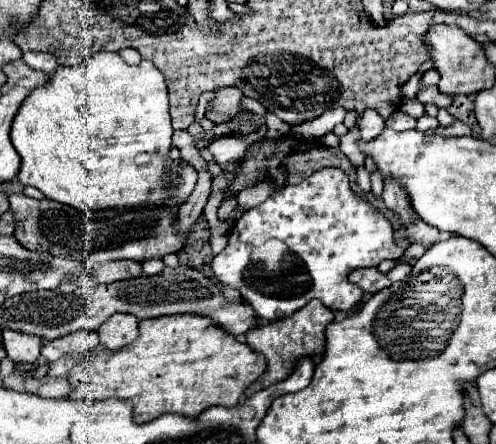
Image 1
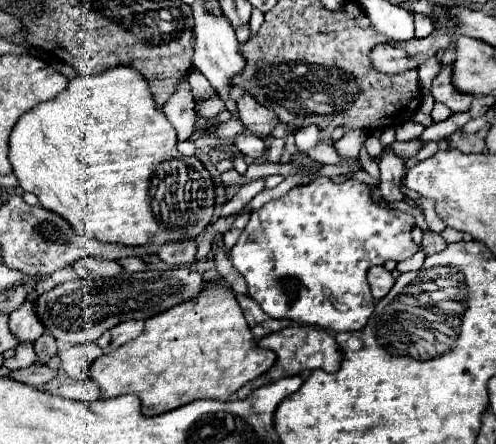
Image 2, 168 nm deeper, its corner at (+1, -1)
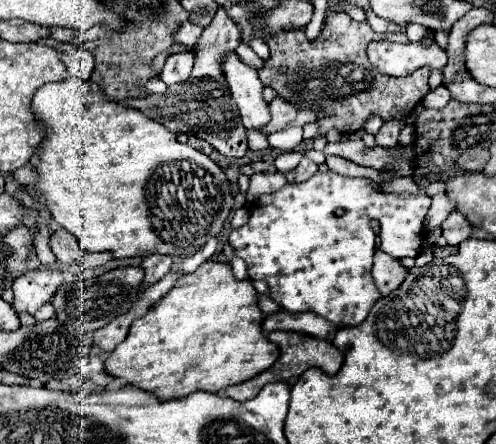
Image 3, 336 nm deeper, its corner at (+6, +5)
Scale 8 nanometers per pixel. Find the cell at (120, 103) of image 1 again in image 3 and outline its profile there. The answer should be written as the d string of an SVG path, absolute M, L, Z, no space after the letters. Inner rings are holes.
M68 78L62 82L54 82L54 84L44 84L32 98L32 112L38 118L38 122L42 124L44 136L46 136L44 142L40 142L36 156L34 156L36 158L36 172L38 172L38 180L36 180L34 188L40 194L40 198L44 200L44 204L50 210L56 224L60 224L64 230L72 232L80 240L82 250L86 250L86 252L110 250L110 252L114 252L114 258L148 256L154 252L168 254L168 256L192 256L196 250L200 250L206 244L208 236L218 236L222 232L222 222L228 218L228 212L234 206L234 200L230 194L230 184L228 184L224 172L220 170L220 166L216 162L212 162L202 152L194 150L188 144L178 142L176 136L168 128L164 128L164 124L160 124L158 120L144 116L136 108L122 106L120 102L108 98L98 84L82 82L78 78Z

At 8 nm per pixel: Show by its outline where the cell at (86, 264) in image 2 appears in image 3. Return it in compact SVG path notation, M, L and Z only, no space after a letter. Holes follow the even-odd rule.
M56 228L50 236L50 248L56 254L60 264L76 264L84 252L80 252L80 244L76 244L76 236L68 234L64 228Z

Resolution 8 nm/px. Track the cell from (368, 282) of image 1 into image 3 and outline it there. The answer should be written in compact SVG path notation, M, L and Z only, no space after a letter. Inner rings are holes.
M376 252L374 266L372 266L372 278L380 294L388 296L392 290L396 290L404 282L406 268L396 258L384 252Z

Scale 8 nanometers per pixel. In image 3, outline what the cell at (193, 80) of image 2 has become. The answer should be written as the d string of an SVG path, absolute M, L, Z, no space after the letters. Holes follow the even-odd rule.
M184 22L184 24L180 26L180 30L174 34L174 40L178 43L192 46L192 44L196 43L198 38L200 38L200 32L202 32L200 26L196 26L196 24L192 24L192 22Z

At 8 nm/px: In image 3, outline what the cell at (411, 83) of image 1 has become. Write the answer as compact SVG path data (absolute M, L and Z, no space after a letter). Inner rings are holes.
M380 40L368 44L368 58L378 72L388 76L408 76L422 66L428 66L430 70L442 70L446 66L446 52L436 42L422 46Z

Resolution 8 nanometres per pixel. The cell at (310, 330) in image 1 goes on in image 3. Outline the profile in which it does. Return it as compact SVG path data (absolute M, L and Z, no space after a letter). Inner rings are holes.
M278 330L278 332L270 332L270 334L268 334L268 340L274 342L274 344L280 348L280 358L276 360L276 364L270 366L268 370L264 370L262 374L250 378L250 380L246 380L246 382L242 382L242 384L228 386L228 388L226 388L226 396L228 396L228 398L238 400L238 402L246 402L246 400L254 398L254 396L260 392L260 388L262 388L264 384L268 384L268 382L276 382L276 380L284 380L284 382L288 382L288 380L300 376L302 372L306 372L306 370L312 368L312 366L322 368L328 376L334 376L334 374L340 370L342 362L344 362L342 352L340 352L338 348L334 348L328 340L312 338L312 336L308 336L308 334L280 332L280 330Z

